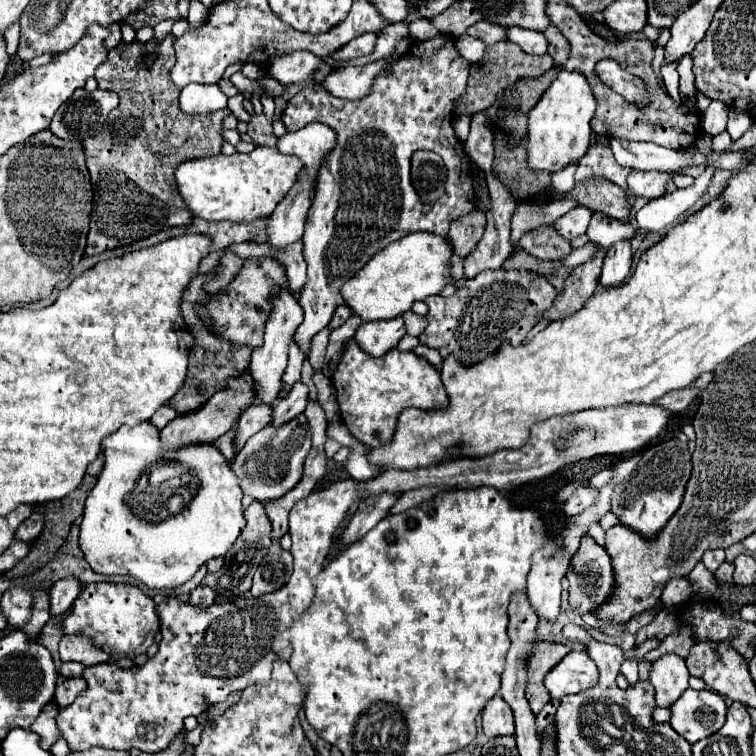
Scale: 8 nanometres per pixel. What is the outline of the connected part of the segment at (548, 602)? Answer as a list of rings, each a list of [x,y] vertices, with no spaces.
[[[565,527],[559,537],[563,539],[563,547],[553,559],[545,559],[543,555],[533,557],[533,567],[527,577],[527,599],[533,611],[553,623],[559,617],[559,597],[561,597],[561,577],[565,575],[573,551],[577,551],[579,541],[585,533],[577,527]]]

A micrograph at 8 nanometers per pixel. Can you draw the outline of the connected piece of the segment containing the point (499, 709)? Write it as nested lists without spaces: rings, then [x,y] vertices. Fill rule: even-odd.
[[[499,695],[493,697],[483,709],[483,731],[489,739],[515,733],[513,711],[509,711],[509,705]]]

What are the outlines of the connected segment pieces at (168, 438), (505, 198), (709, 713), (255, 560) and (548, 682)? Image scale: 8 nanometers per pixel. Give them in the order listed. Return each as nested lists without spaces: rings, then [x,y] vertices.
[[[249,371],[237,375],[237,377],[229,377],[227,385],[219,391],[215,391],[201,407],[197,407],[195,411],[189,413],[181,413],[177,415],[173,421],[169,421],[163,429],[161,429],[161,439],[163,445],[167,449],[179,449],[183,445],[189,443],[209,443],[219,439],[219,435],[227,433],[235,421],[241,417],[241,413],[251,407],[257,401],[257,393],[255,393],[255,381],[251,377]]]
[[[487,177],[487,185],[489,185],[493,205],[487,211],[487,227],[485,227],[483,239],[477,243],[477,247],[465,259],[465,277],[475,277],[477,273],[481,273],[485,269],[501,269],[503,263],[517,249],[517,243],[513,243],[513,239],[511,239],[511,217],[517,207],[517,201],[509,195],[509,191],[505,191],[505,187],[501,187],[501,183],[493,183],[493,179]]]
[[[687,689],[671,707],[671,725],[691,745],[713,735],[725,723],[725,699],[709,689]]]
[[[253,501],[245,509],[245,519],[247,519],[247,527],[239,535],[239,541],[229,549],[229,555],[225,557],[225,565],[217,573],[207,573],[203,583],[201,583],[201,585],[211,587],[215,591],[215,603],[217,605],[235,601],[237,597],[241,597],[243,593],[247,593],[251,589],[253,573],[255,573],[257,565],[261,563],[263,555],[269,553],[269,545],[273,541],[273,537],[271,537],[273,527],[271,527],[271,521],[269,521],[269,517],[265,513],[265,505],[261,501]]]
[[[571,651],[545,675],[545,687],[553,699],[561,699],[595,687],[597,679],[599,671],[593,659],[585,651]]]

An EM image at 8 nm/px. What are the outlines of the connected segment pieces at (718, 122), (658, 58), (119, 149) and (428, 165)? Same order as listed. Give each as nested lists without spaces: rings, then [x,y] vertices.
[[[713,99],[711,105],[707,107],[705,115],[703,115],[703,129],[709,135],[723,133],[725,131],[725,125],[727,125],[727,117],[729,117],[729,107],[723,101]]]
[[[661,45],[657,46],[655,48],[654,51],[654,59],[652,61],[652,67],[653,67],[653,71],[654,73],[657,75],[657,77],[659,77],[659,83],[661,85],[661,87],[664,87],[664,84],[662,83],[662,76],[661,76],[661,66],[663,64],[664,61],[664,55],[665,55],[665,47],[661,47]]]
[[[169,33],[163,41],[147,41],[141,43],[141,49],[147,53],[155,53],[155,63],[149,69],[139,67],[139,41],[133,43],[119,43],[113,51],[109,51],[107,59],[97,67],[95,79],[101,89],[117,91],[119,95],[119,107],[109,113],[109,119],[105,121],[105,127],[101,135],[89,137],[83,141],[85,157],[87,157],[87,169],[91,173],[93,181],[93,209],[91,209],[91,231],[87,237],[87,249],[85,255],[97,255],[107,249],[117,249],[131,245],[143,237],[149,237],[157,231],[175,227],[175,225],[189,225],[191,217],[185,203],[181,203],[181,197],[177,191],[173,191],[173,171],[177,163],[183,163],[185,159],[199,159],[221,153],[224,143],[222,135],[217,138],[217,131],[223,128],[217,127],[225,119],[225,115],[231,115],[231,111],[225,107],[221,111],[209,113],[209,115],[187,115],[179,107],[179,91],[171,85],[167,79],[169,69],[173,67],[175,59],[173,55],[173,33]]]
[[[417,151],[411,159],[411,183],[423,203],[435,203],[445,193],[447,167],[433,151]]]

